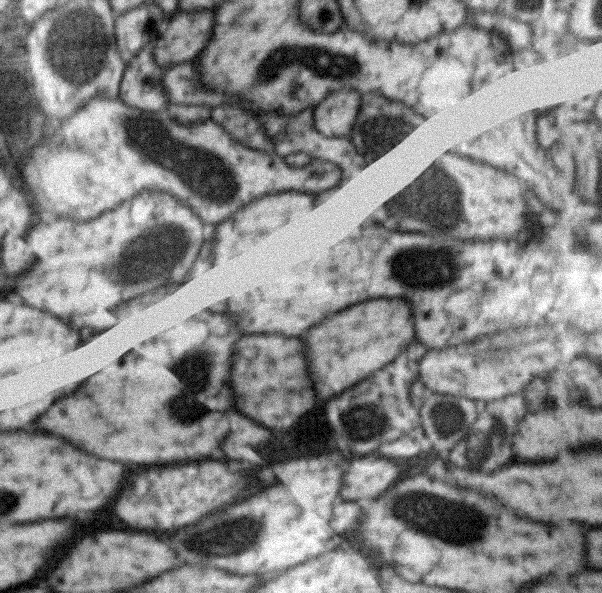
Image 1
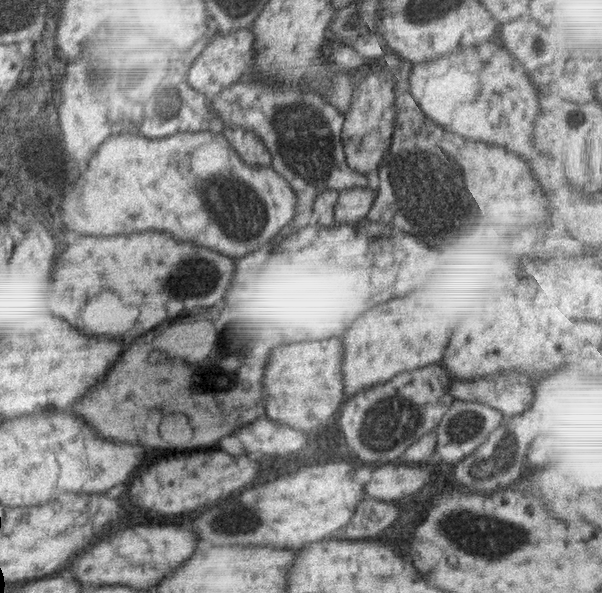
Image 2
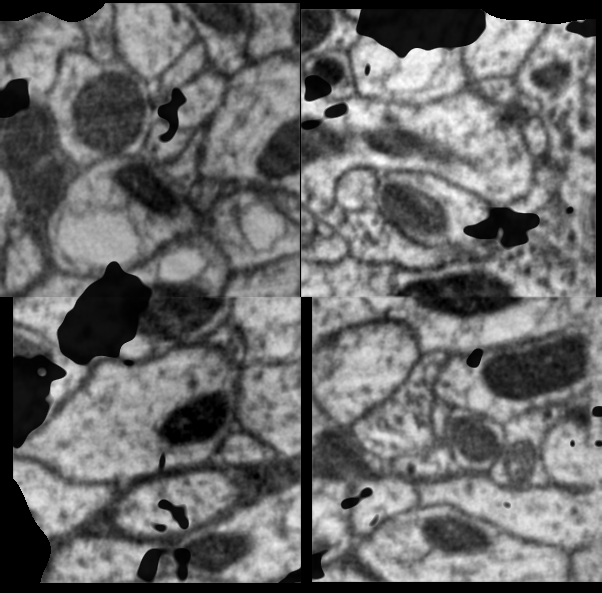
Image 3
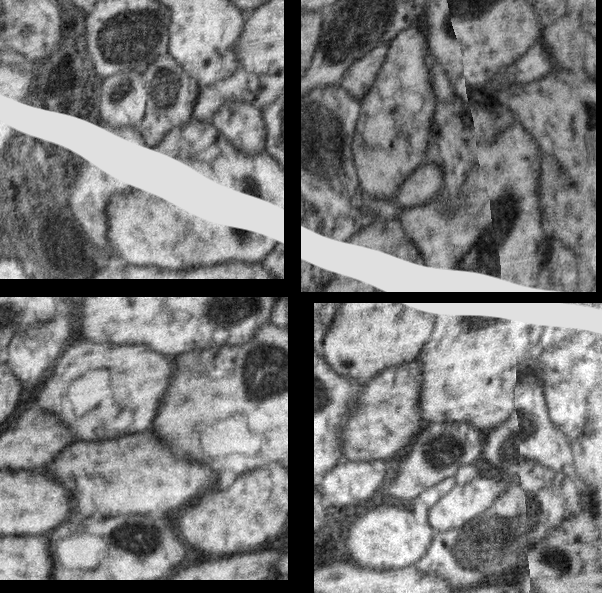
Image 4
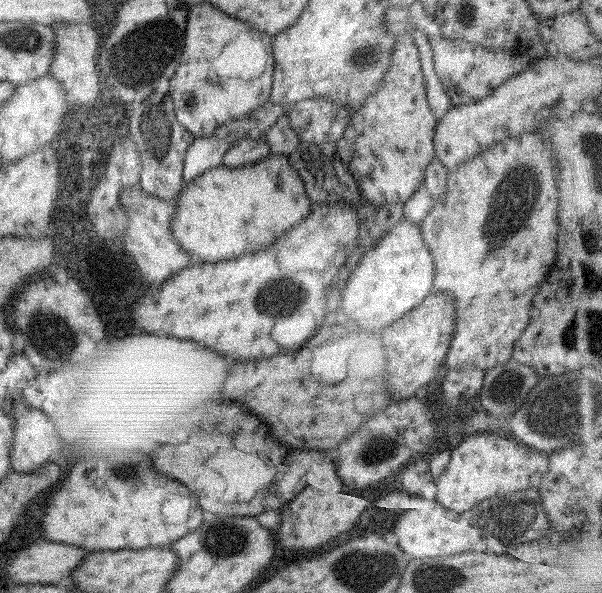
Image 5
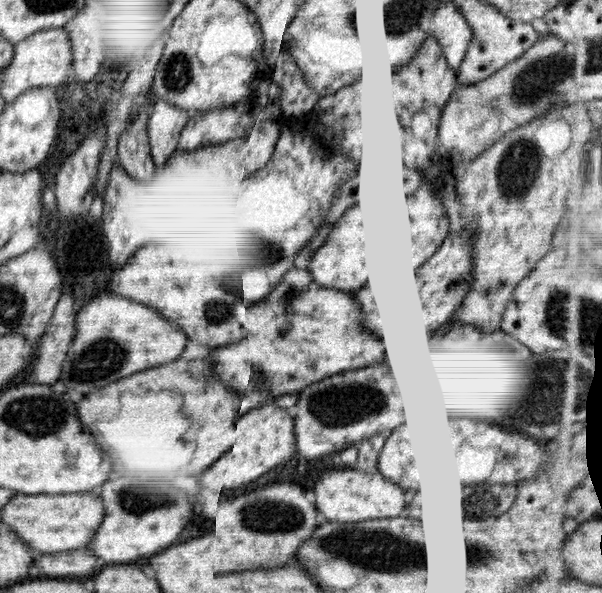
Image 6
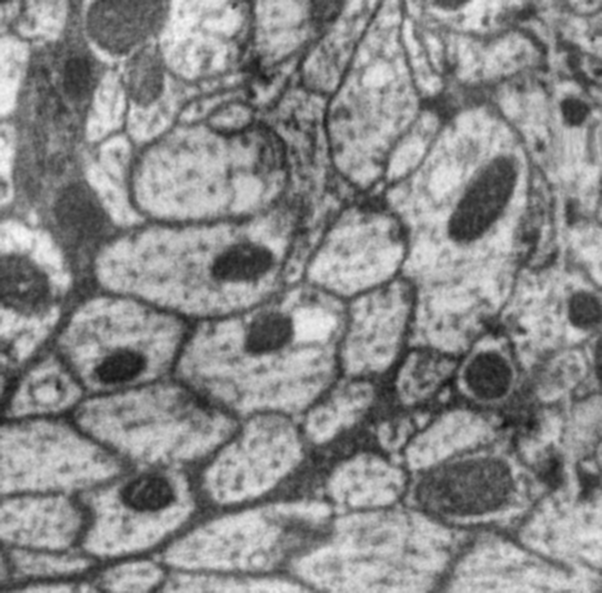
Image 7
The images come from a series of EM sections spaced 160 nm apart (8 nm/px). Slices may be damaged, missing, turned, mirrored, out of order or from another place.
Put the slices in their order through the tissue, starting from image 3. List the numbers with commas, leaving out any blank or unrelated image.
3, 1, 2, 4, 7, 5, 6

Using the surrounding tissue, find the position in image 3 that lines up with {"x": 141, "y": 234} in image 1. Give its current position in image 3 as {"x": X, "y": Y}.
{"x": 169, "y": 293}

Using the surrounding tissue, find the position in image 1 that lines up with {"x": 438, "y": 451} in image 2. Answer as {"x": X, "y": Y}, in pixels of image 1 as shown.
{"x": 428, "y": 443}

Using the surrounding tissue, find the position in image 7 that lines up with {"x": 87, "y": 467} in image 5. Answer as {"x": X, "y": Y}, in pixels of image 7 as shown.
{"x": 36, "y": 413}

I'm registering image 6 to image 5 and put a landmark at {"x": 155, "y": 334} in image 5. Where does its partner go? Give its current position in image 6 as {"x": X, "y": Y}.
{"x": 101, "y": 299}

